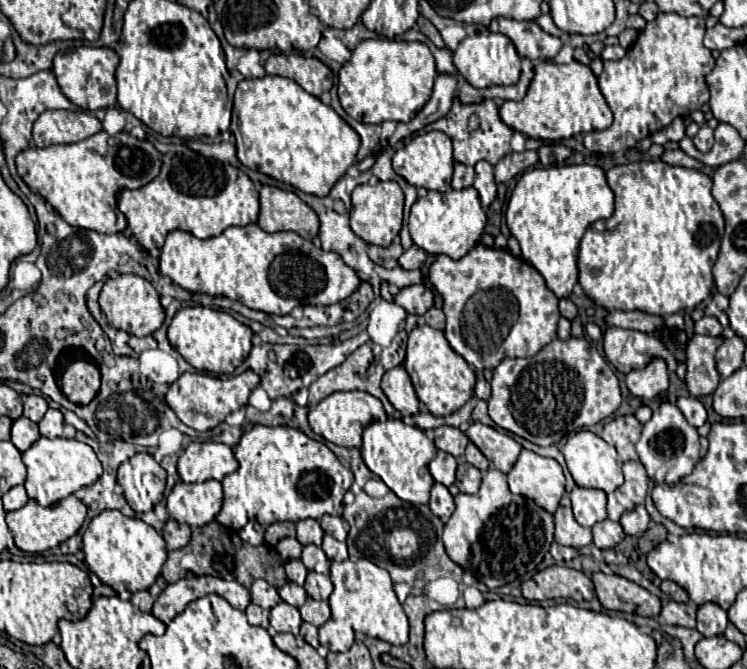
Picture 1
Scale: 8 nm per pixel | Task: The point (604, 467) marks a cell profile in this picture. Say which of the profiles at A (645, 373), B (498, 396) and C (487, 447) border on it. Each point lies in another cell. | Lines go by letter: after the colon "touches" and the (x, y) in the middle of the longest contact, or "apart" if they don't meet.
A: apart
B: touches (573, 432)
C: apart

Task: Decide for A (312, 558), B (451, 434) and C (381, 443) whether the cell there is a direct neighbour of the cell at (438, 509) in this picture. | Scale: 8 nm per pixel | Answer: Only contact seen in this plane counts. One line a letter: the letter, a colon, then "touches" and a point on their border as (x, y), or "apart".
A: apart
B: apart
C: touches (429, 493)

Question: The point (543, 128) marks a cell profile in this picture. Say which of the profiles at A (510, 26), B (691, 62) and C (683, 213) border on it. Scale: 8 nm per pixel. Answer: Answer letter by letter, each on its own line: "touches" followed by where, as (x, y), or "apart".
A: touches (542, 59)
B: touches (608, 106)
C: apart

